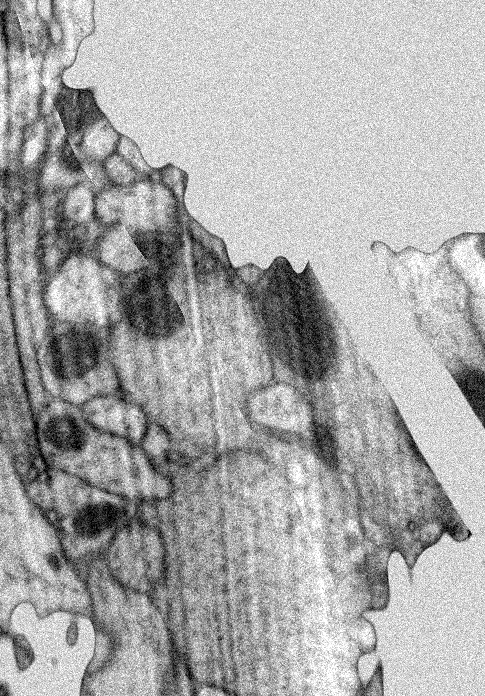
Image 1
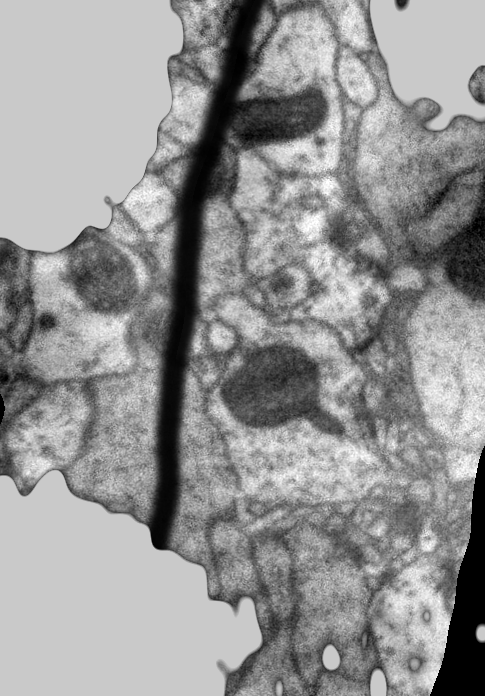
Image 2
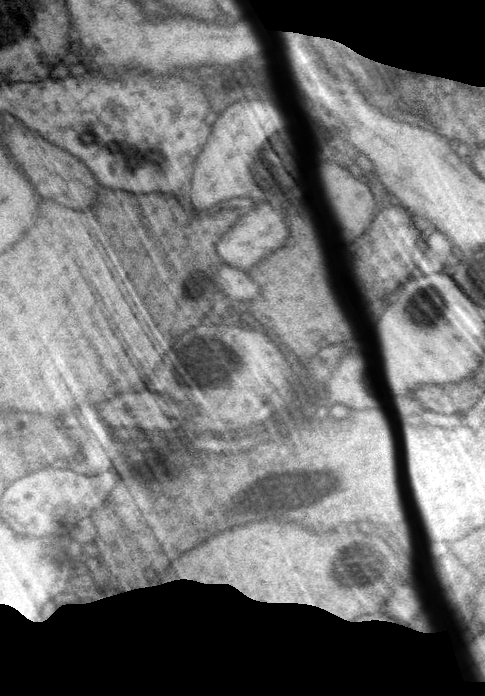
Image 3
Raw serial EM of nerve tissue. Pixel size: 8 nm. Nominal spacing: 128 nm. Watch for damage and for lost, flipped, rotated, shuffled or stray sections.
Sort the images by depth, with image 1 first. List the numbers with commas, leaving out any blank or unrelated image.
1, 3, 2

